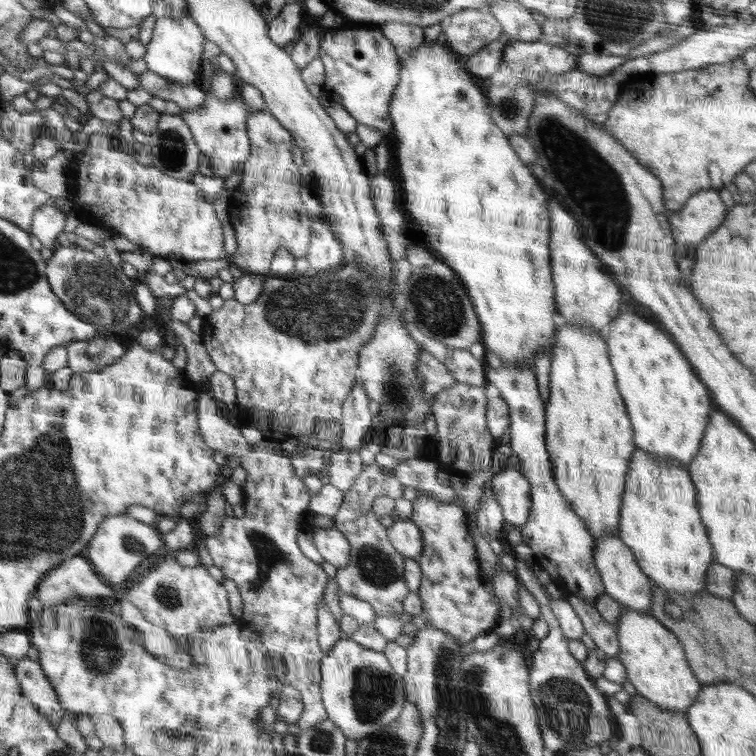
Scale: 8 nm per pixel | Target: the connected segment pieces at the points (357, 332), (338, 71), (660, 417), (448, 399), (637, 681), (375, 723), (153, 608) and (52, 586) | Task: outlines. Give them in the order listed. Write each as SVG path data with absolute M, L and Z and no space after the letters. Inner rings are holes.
M356 260L349 264L342 264L338 268L319 270L316 278L313 278L313 280L309 280L306 276L304 278L294 278L294 276L301 275L296 275L295 273L286 277L267 275L262 292L252 303L239 303L234 298L225 300L221 308L214 309L208 316L202 317L202 329L199 334L207 350L208 358L212 359L217 370L225 372L228 376L232 377L236 389L238 407L246 408L248 410L248 417L252 414L252 423L247 424L260 431L264 435L263 440L268 442L274 440L285 442L290 439L296 439L299 436L313 435L316 422L318 421L341 421L342 404L346 396L350 394L350 389L354 386L354 383L357 382L355 375L357 372L358 355L362 347L373 339L377 320L382 314L382 303L386 304L386 295L390 293L388 290L382 290L380 287L374 288L370 283L367 283L370 276L368 272L359 268Z
M364 24L352 25L347 28L328 30L321 38L320 61L325 67L324 94L332 101L342 104L357 124L370 126L380 130L384 139L389 139L392 132L389 115L389 102L394 89L400 80L400 58L390 40L388 40L377 26L368 28Z
M626 304L613 321L609 322L604 334L610 355L610 362L615 372L617 389L622 396L626 413L633 429L634 445L646 454L658 458L668 458L678 466L687 469L690 462L698 455L704 432L710 422L712 404L708 398L707 386L697 377L693 366L680 350L670 334L642 316L630 312Z
M458 383L450 388L435 392L432 415L436 418L436 440L440 440L440 450L444 458L440 458L440 471L449 475L450 485L454 476L466 476L474 472L490 470L494 450L499 443L495 440L487 426L487 399L485 387L474 384Z
M624 608L617 620L616 629L617 658L624 664L627 679L637 692L663 709L674 709L684 714L693 704L702 684L694 677L676 635L656 620L651 611L638 613L628 608Z
M340 639L328 654L321 660L320 692L327 718L330 719L342 731L342 734L350 740L362 740L370 733L379 732L387 724L394 722L406 700L407 678L402 678L394 673L383 651L358 644L354 639Z
M168 553L162 562L152 568L152 572L148 570L148 574L122 597L132 602L154 626L168 632L173 638L186 639L193 632L233 620L224 585L206 569L200 562L192 568L182 566L174 553Z
M80 554L80 556L67 558L65 561L62 561L56 569L52 570L52 572L42 580L36 596L42 604L46 604L46 608L64 604L66 601L73 601L74 599L92 601L90 598L102 598L102 596L110 598L114 592L112 592L112 588L108 588L100 578L100 574L96 574L96 570L94 570L89 560L84 554Z

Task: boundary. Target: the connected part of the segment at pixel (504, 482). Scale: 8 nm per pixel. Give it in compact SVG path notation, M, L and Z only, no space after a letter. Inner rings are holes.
M504 470L491 479L493 497L502 506L506 526L521 527L531 509L531 486L518 470Z

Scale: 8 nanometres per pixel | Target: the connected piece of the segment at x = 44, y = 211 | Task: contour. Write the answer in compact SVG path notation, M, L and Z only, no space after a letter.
M54 204L42 206L34 213L33 228L30 232L45 247L54 248L55 238L64 230L67 215L54 208Z

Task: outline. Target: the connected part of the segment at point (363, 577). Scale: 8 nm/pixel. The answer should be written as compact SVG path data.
M376 463L366 465L355 483L343 492L340 510L333 516L334 528L348 540L351 547L348 564L337 568L334 580L343 593L371 604L378 616L400 616L405 612L402 601L408 596L409 590L403 571L405 556L390 544L387 529L373 511L373 502L379 496L396 500L403 497L402 493L403 484L392 475L392 470L382 469Z

